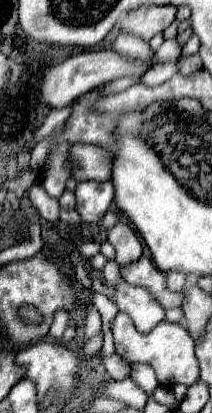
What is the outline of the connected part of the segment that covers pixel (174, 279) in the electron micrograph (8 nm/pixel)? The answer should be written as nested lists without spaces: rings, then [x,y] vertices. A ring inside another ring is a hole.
[[[169,272],[165,286],[169,286],[169,290],[173,290],[173,292],[181,292],[185,282],[187,282],[187,276],[183,272]]]

